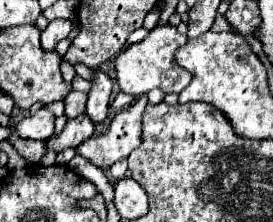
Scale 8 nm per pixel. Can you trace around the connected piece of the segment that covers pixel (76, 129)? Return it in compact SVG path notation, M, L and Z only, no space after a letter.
M79 115L75 119L69 119L65 129L59 135L53 135L51 139L47 139L45 147L47 151L61 153L63 149L77 147L79 143L89 139L93 133L95 133L95 125L91 123L91 119L87 115Z

